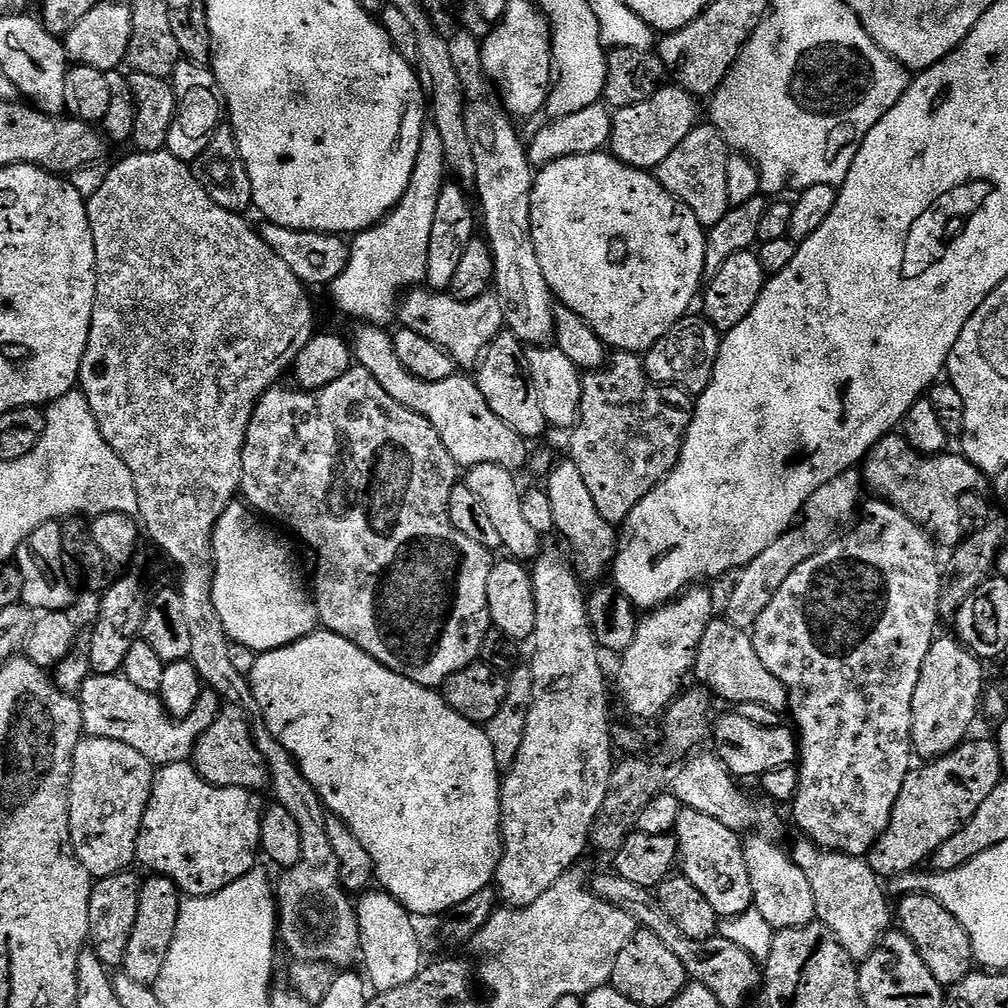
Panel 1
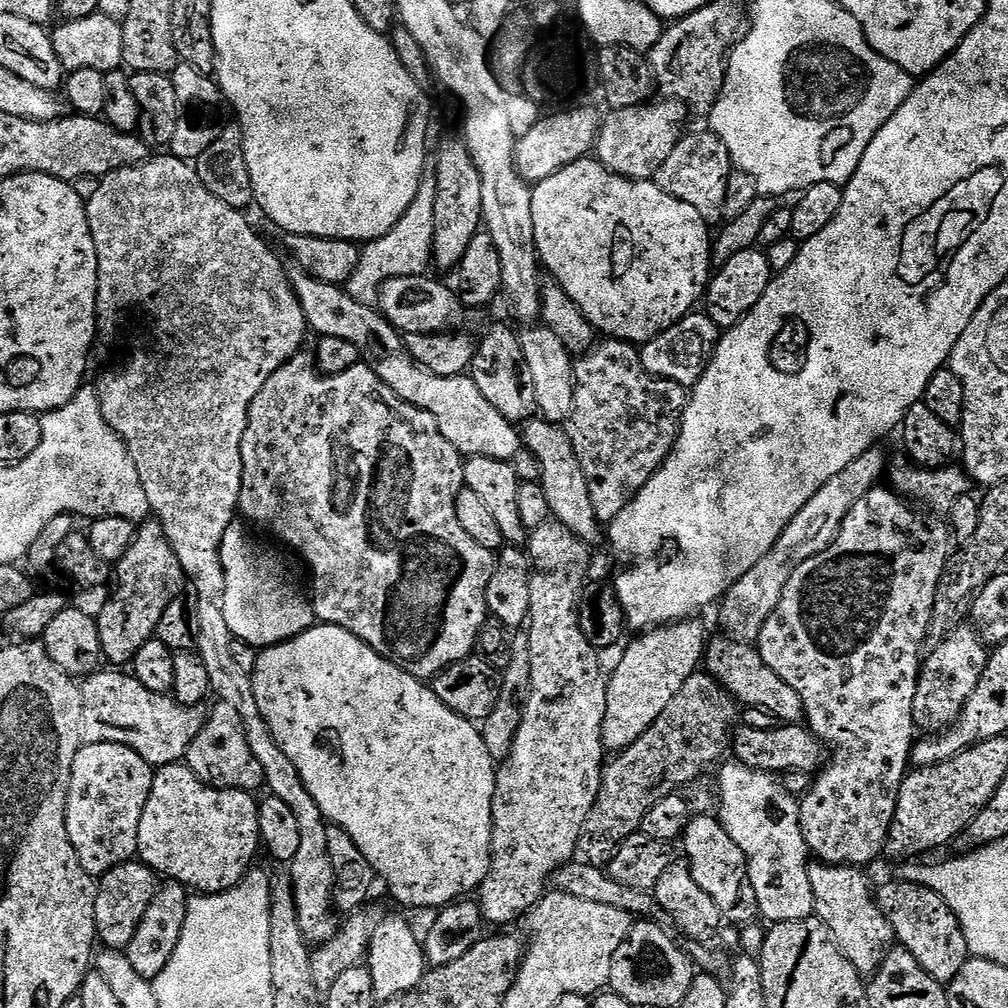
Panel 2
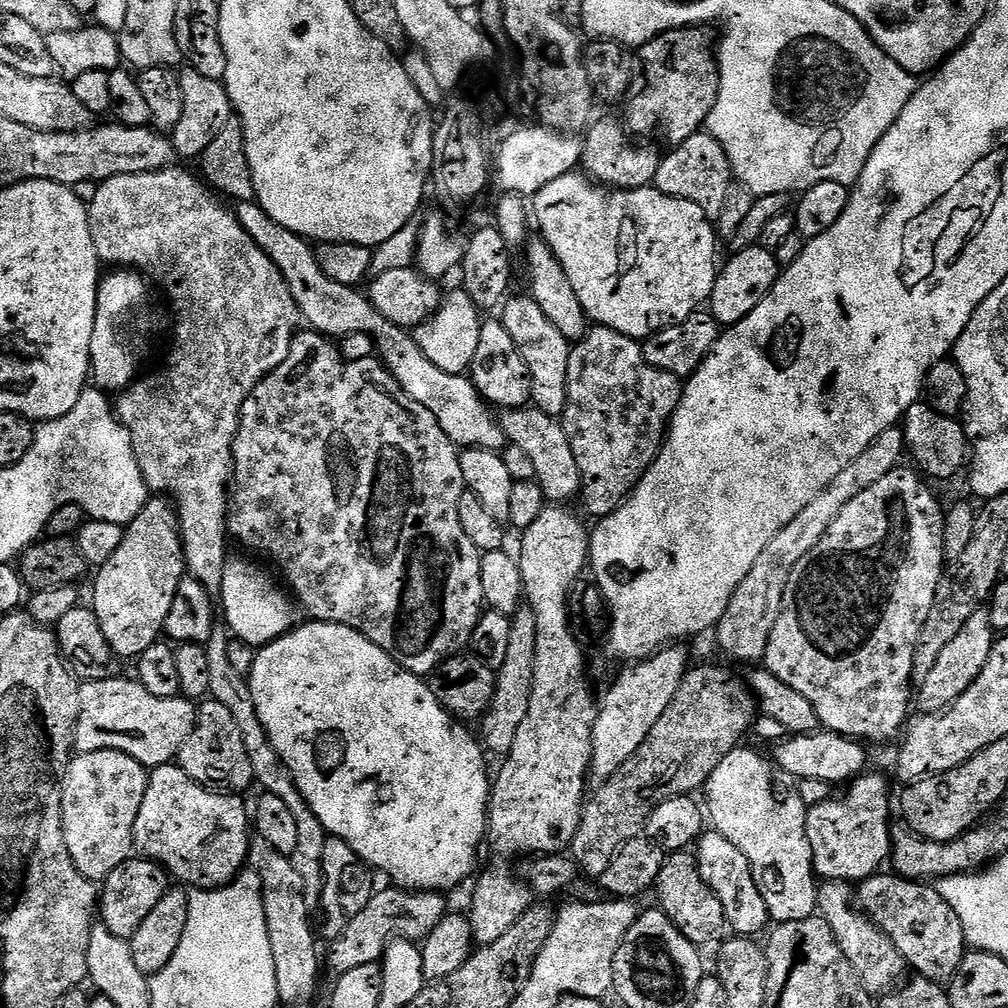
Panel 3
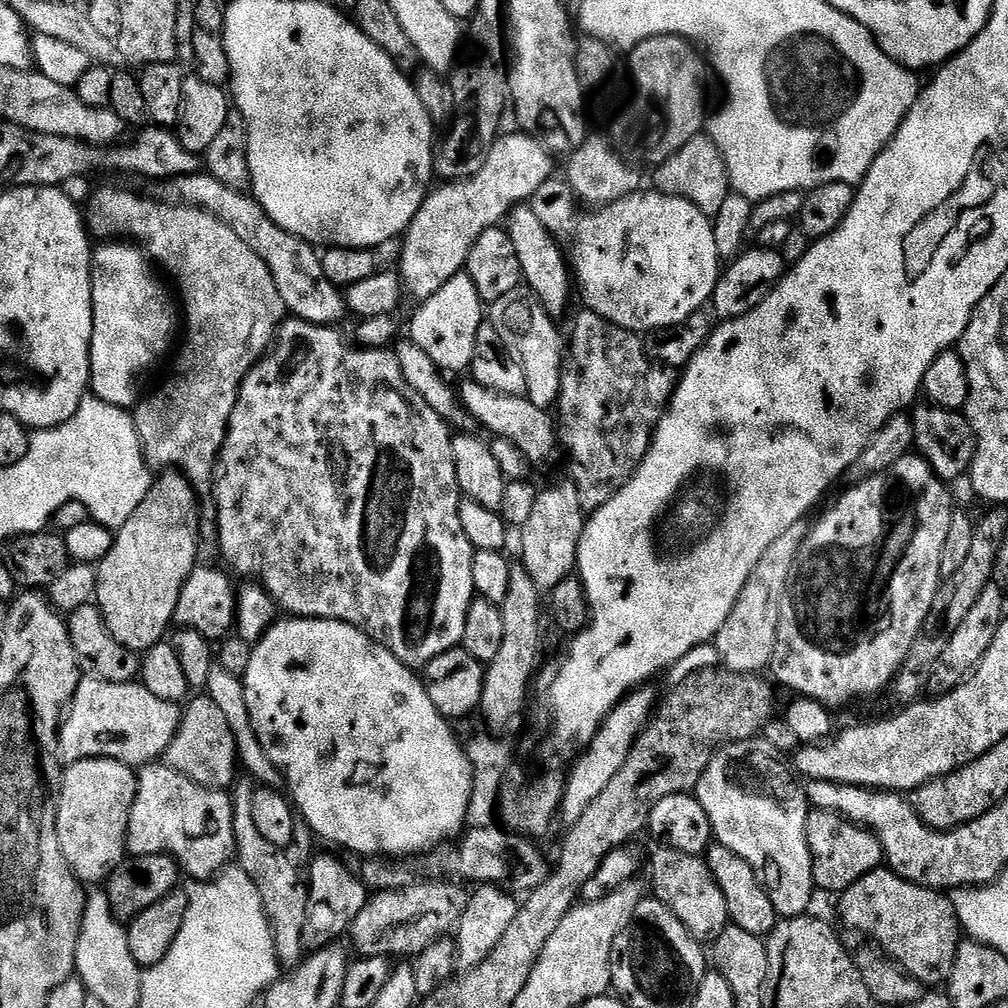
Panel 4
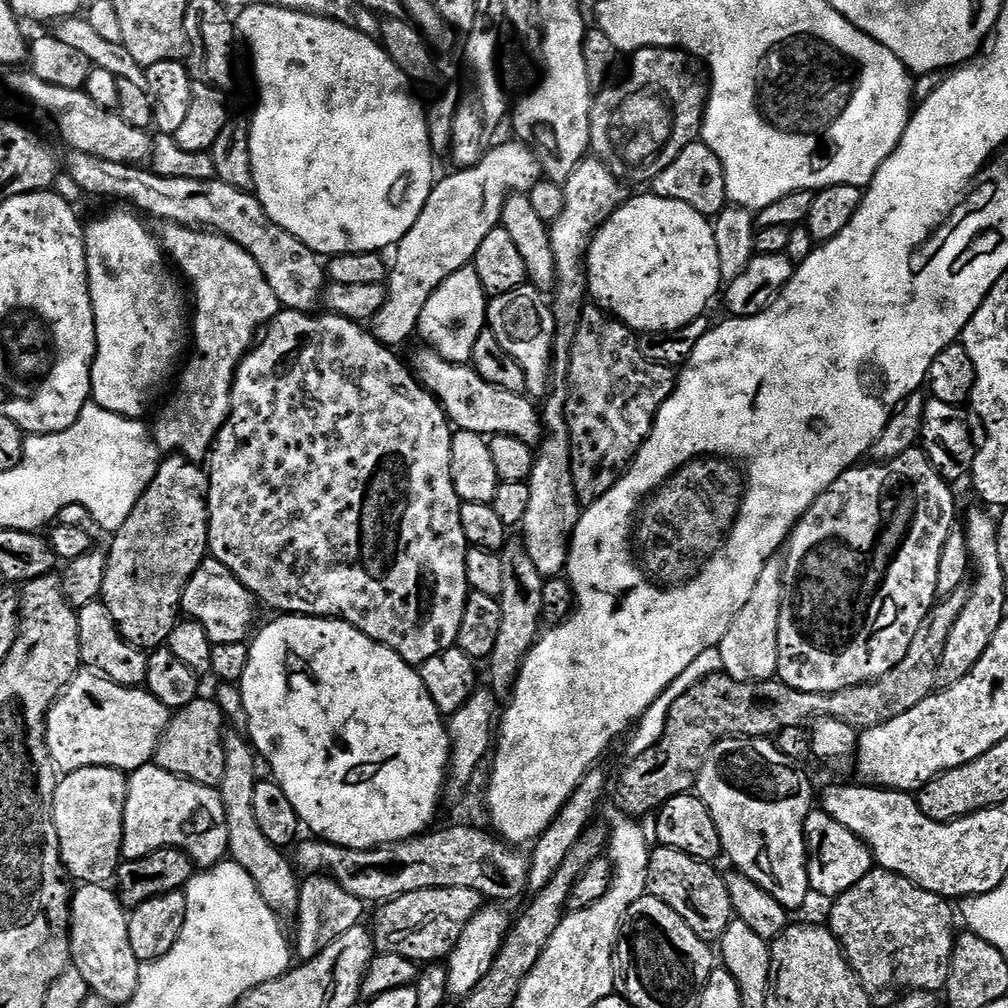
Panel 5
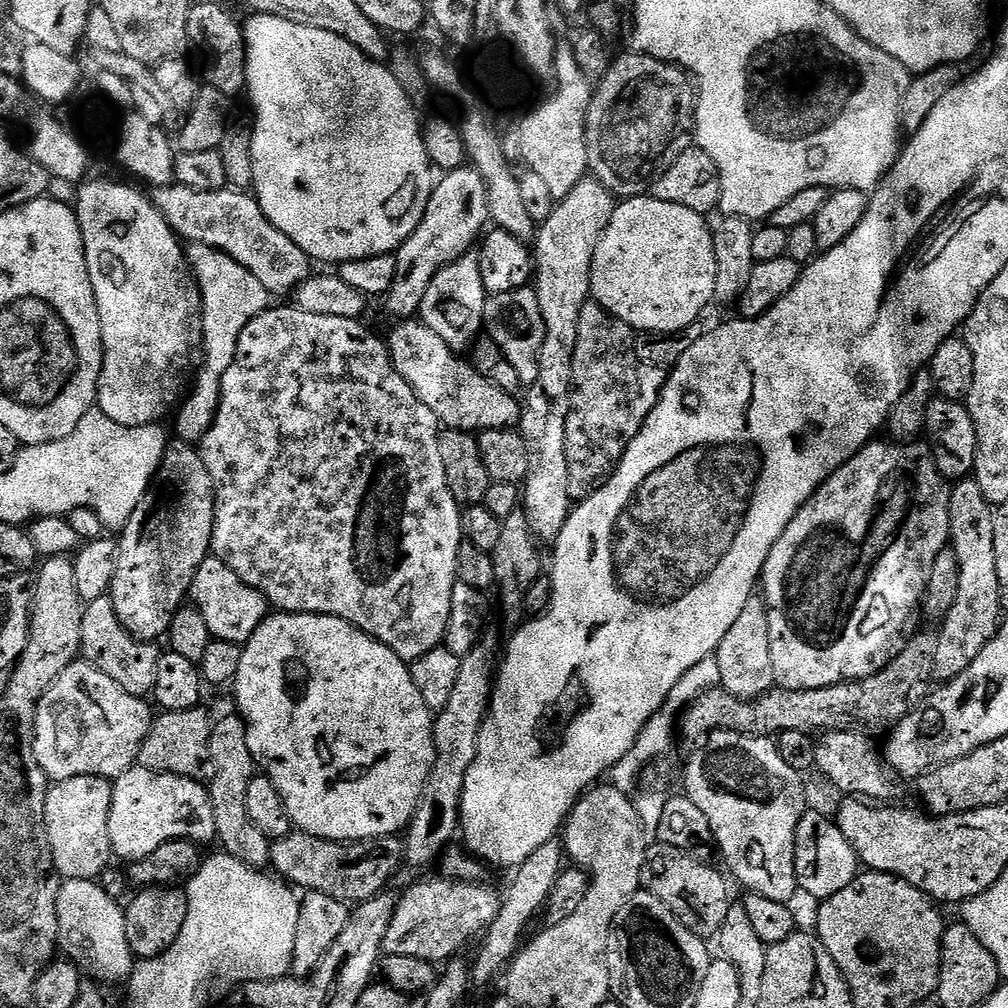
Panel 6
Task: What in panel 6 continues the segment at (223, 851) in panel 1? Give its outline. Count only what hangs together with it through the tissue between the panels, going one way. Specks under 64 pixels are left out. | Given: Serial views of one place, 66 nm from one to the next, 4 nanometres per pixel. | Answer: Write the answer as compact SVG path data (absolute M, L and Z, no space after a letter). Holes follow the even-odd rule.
M139 766L115 777L108 829L112 855L123 862L146 858L167 840L191 840L204 846L207 840L217 839L214 806L207 787L200 780L169 772L152 772Z

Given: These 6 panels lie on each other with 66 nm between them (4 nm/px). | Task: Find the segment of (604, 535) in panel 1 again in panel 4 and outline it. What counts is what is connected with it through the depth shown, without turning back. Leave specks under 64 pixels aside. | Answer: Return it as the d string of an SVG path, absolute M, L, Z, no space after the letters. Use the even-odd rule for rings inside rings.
M475 382L467 383L458 388L458 399L474 417L475 423L477 420L486 431L493 432L493 437L514 442L514 446L518 446L518 450L526 454L533 466L551 462L552 455L556 452L556 444L558 448L558 428L545 409L534 406L534 402L530 402L527 395L507 396L494 390L486 390L486 386Z

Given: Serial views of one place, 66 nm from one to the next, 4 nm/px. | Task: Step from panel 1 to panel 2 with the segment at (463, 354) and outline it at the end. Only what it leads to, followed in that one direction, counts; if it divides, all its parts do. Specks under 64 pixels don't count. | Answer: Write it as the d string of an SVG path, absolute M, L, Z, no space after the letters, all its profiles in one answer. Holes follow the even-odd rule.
M431 275L392 278L380 287L379 311L401 334L408 336L430 336L456 330L464 320L466 309L459 295L444 284L431 280Z

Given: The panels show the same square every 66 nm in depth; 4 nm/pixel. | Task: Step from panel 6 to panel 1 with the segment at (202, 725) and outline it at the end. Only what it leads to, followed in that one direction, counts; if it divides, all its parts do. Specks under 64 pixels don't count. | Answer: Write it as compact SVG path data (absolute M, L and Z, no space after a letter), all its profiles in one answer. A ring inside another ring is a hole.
M221 707L218 718L202 738L198 738L191 763L203 780L215 788L245 788L251 792L260 792L270 784L268 766L252 736L252 724L249 713L241 708Z

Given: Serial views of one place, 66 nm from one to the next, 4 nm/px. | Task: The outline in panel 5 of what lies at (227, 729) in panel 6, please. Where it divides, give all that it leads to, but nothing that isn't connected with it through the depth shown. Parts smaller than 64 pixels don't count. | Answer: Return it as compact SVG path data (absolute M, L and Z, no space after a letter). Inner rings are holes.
M232 730L224 738L224 773L218 785L220 801L226 812L226 830L228 831L228 856L258 886L258 894L266 898L266 906L274 910L281 921L291 921L298 910L300 901L301 877L293 863L284 857L285 853L270 843L262 830L258 827L258 822L254 819L254 786L258 779L256 764L258 756L251 743L239 731Z

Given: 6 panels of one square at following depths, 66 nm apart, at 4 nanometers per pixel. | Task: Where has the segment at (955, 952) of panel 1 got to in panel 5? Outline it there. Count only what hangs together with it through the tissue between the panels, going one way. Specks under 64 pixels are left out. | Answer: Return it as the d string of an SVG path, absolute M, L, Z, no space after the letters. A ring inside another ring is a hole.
M876 866L866 874L866 878L862 878L862 882L854 882L850 890L835 897L831 904L827 927L840 943L840 949L844 951L848 965L860 979L860 985L868 992L869 997L876 998L883 992L894 991L895 988L939 993L947 985L954 943L954 908L947 899L920 889L914 882Z

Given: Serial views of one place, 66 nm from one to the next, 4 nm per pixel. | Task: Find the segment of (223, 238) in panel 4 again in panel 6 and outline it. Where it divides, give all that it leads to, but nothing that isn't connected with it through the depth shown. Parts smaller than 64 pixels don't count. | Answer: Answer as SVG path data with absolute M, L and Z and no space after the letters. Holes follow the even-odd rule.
M189 243L186 255L188 265L192 267L192 275L196 277L196 284L200 287L200 313L204 338L202 359L199 361L194 383L175 413L175 435L182 440L198 442L216 417L222 390L222 374L226 374L226 366L234 362L240 332L255 316L270 307L270 294L266 286L262 286L262 282L258 282L258 278L254 278L254 274L246 270L246 266L242 266L220 249Z

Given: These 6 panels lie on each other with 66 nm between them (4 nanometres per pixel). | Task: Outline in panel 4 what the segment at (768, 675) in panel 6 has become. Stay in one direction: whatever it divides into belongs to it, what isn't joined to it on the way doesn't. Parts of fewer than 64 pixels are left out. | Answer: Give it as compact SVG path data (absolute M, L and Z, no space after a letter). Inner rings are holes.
M801 522L790 526L790 530L786 530L778 538L774 538L774 542L770 542L766 554L758 558L758 566L754 566L750 578L746 578L746 586L742 586L742 594L738 594L734 610L730 610L730 618L722 622L722 630L718 630L714 643L720 655L720 664L731 672L760 674L771 665L788 580L792 577L796 555L800 552L808 530L809 525Z

